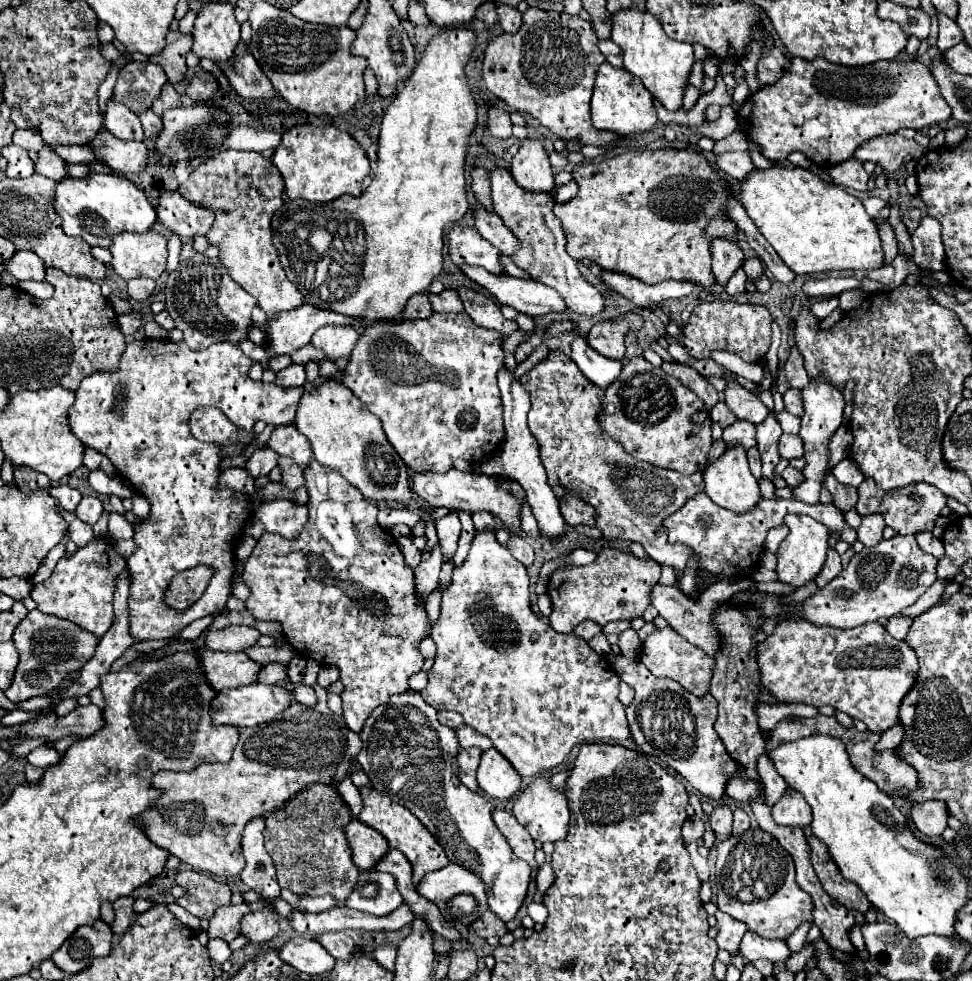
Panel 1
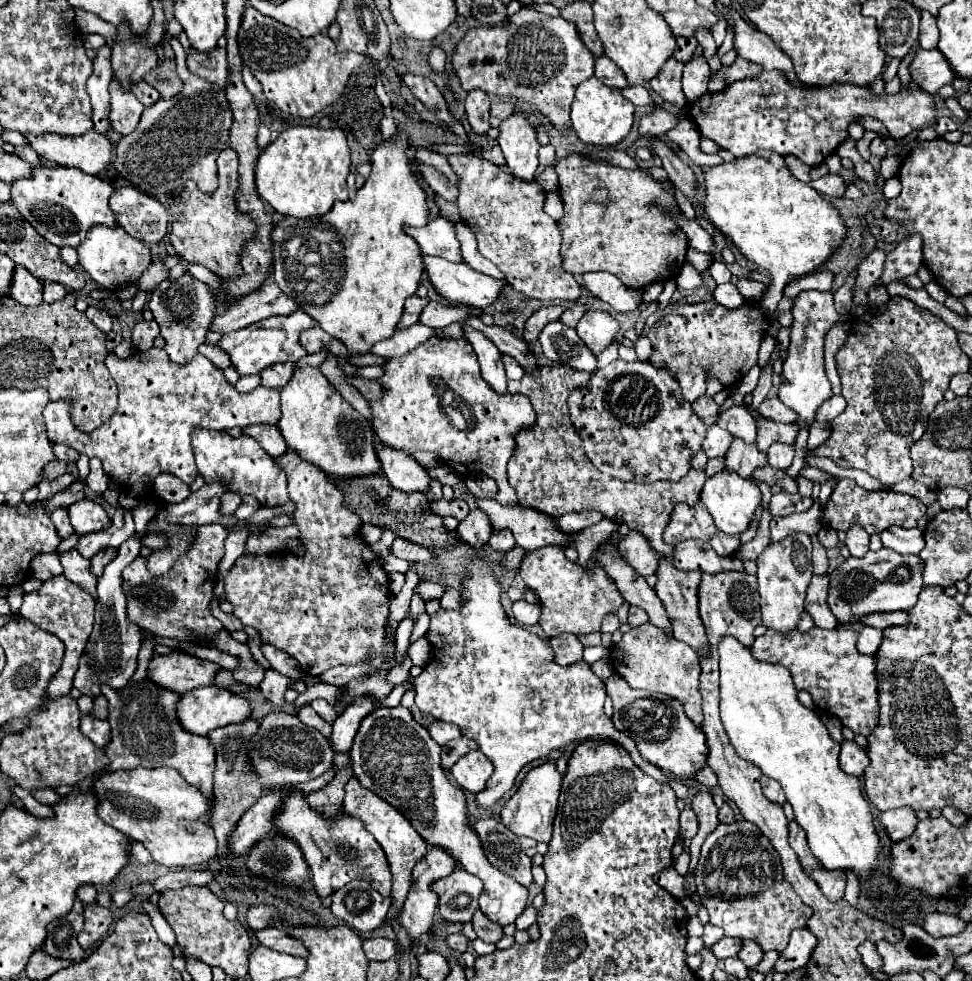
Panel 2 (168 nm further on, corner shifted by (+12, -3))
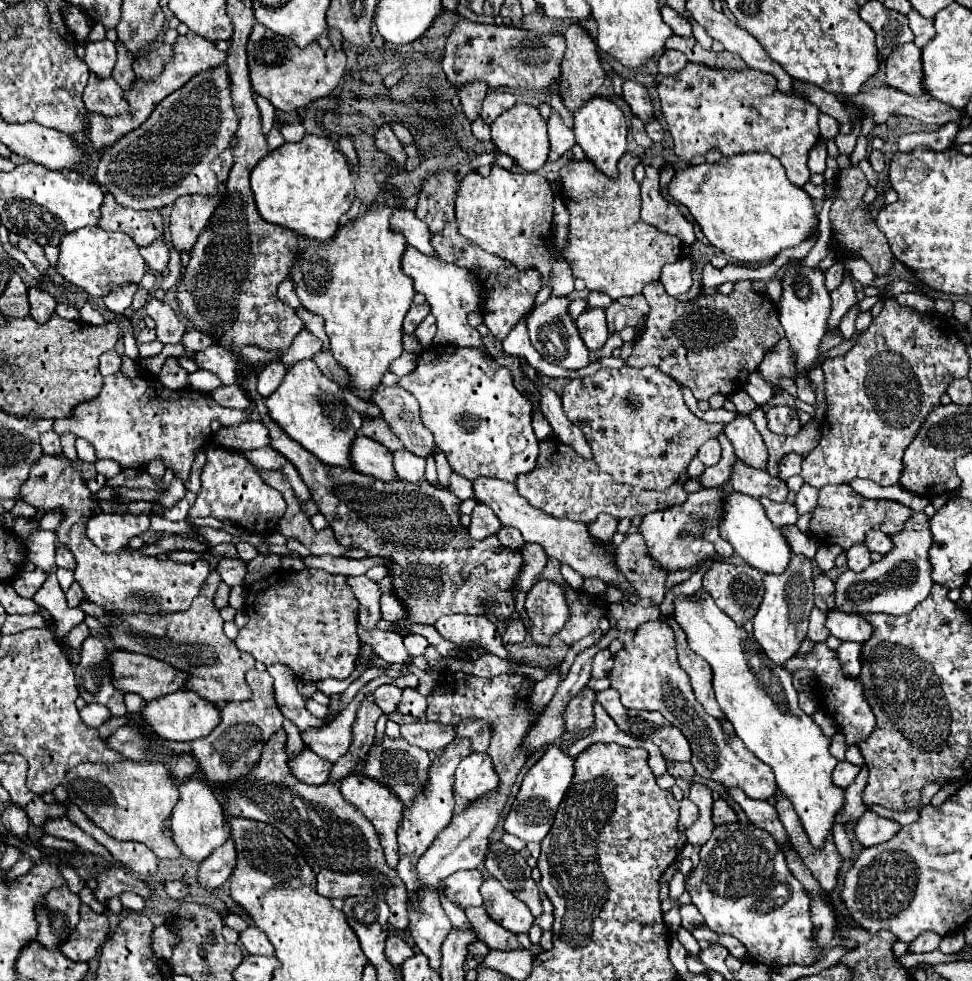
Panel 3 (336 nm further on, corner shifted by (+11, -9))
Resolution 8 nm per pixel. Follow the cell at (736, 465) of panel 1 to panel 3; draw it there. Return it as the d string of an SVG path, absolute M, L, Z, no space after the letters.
M729 490L725 496L725 514L721 522L721 538L727 540L735 554L749 566L761 570L763 574L783 574L791 560L791 548L783 538L781 530L767 518L765 508L753 496Z

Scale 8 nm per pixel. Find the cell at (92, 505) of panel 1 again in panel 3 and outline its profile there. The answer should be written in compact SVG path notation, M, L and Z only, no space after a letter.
M149 512L99 514L87 522L87 538L103 552L119 552L133 536L141 536L149 528L149 518Z

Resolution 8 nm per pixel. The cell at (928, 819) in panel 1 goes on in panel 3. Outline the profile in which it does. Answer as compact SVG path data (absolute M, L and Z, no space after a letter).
M863 812L863 816L855 822L855 838L861 846L873 846L887 842L893 832L897 832L901 826L893 820L881 818L875 812Z

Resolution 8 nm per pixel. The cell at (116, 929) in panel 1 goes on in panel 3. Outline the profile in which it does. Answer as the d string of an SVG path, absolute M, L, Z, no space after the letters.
M81 904L79 924L73 934L57 948L73 962L89 962L97 956L97 950L107 940L109 922L105 914L95 914L89 906Z

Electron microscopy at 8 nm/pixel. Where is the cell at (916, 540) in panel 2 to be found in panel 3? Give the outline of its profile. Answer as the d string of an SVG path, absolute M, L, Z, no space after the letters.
M871 530L867 536L865 536L865 546L871 550L871 552L879 552L879 554L887 554L893 546L891 538L887 534L881 534L881 530Z

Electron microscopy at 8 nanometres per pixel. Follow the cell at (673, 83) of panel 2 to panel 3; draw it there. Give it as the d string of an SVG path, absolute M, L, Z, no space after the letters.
M665 50L665 54L659 58L659 72L661 74L677 74L687 64L685 54L677 50Z

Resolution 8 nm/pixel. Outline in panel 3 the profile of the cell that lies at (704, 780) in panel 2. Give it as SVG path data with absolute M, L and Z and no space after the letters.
M667 762L667 772L673 778L687 778L687 776L695 774L691 762Z

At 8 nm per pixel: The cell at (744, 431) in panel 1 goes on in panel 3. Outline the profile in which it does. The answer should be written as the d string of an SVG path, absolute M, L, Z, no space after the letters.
M709 440L705 442L705 446L701 446L699 450L699 460L705 464L705 466L713 466L719 462L721 458L721 446L719 446L719 440Z

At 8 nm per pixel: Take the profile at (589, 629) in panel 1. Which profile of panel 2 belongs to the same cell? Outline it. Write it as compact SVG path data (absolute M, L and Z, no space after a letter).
M560 634L556 638L550 638L550 644L558 664L574 664L582 660L582 644L576 634Z

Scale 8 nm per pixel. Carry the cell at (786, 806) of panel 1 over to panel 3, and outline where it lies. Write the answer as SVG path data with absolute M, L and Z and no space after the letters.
M667 620L645 622L637 628L635 638L615 654L615 664L609 674L611 688L621 696L621 704L633 710L659 710L673 726L677 726L691 744L691 764L703 778L715 780L725 788L741 788L749 798L767 800L775 794L775 776L769 766L755 758L741 738L727 734L721 724L701 710L689 686L687 672L679 666L675 652L675 634Z

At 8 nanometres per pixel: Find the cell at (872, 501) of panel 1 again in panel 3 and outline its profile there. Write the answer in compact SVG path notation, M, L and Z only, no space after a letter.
M823 486L819 490L819 502L809 522L809 532L821 544L837 544L843 550L849 550L853 544L861 544L865 540L865 532L869 530L897 534L897 530L901 530L909 514L913 514L909 508L893 500L867 500L861 494L853 492L851 486Z

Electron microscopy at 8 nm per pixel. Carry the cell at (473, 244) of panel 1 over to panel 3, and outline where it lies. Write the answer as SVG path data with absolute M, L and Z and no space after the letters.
M395 208L395 212L391 214L391 220L389 220L389 228L393 232L403 234L405 240L407 240L407 244L415 246L423 254L435 256L435 250L429 244L429 230L427 230L425 222L421 222L415 216L413 210L409 210L409 208Z

